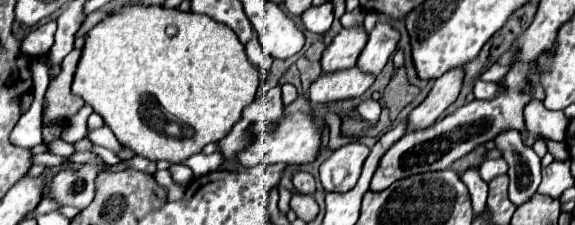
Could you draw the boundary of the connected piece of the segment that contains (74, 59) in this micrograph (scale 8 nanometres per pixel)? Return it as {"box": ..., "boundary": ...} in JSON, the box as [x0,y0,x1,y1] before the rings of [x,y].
{"box":[45,47,83,121],"boundary":[[[81,47],[73,49],[61,63],[61,73],[59,77],[53,79],[53,83],[47,89],[45,95],[45,121],[53,121],[53,119],[69,119],[71,115],[75,115],[81,107],[83,107],[83,99],[71,93],[71,83],[73,83],[73,75],[81,57]]]}

